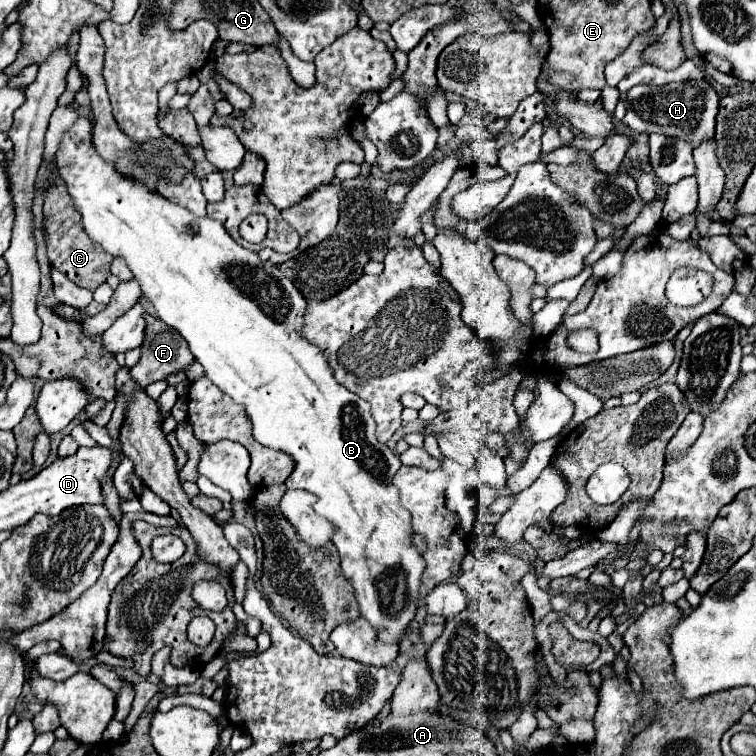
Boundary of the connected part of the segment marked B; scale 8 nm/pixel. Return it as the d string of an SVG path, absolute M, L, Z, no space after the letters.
M80 117L70 131L64 133L62 137L62 143L60 143L60 149L56 151L56 165L58 165L58 171L66 183L66 189L68 193L72 195L78 211L82 213L82 223L84 223L84 229L88 231L88 235L102 245L104 251L108 251L110 255L120 255L126 259L128 267L132 269L134 277L140 281L140 287L142 287L142 293L148 301L152 301L152 305L156 307L156 313L158 317L168 323L172 329L176 329L190 345L190 351L194 353L196 361L204 367L206 371L206 377L220 389L224 391L226 395L230 395L236 403L240 403L246 411L246 415L250 417L252 421L252 433L254 433L254 439L270 449L276 449L276 451L284 451L286 455L292 457L294 461L294 471L292 475L288 477L286 481L286 487L288 489L304 489L312 495L318 497L318 501L312 505L312 509L316 511L316 515L324 517L326 521L332 523L334 527L334 535L332 535L332 543L340 555L340 573L350 581L352 589L354 589L354 595L356 595L356 601L358 601L358 607L360 607L360 615L376 629L378 633L378 639L382 643L400 643L402 637L408 633L408 627L416 615L416 609L418 609L418 599L420 599L420 585L422 585L422 573L424 573L424 559L422 559L422 553L414 547L414 529L412 529L412 515L410 511L406 511L406 507L400 505L400 491L398 487L392 483L394 481L394 475L396 471L400 469L400 459L398 455L382 445L376 437L376 421L370 413L370 403L368 401L360 401L360 397L352 391L348 391L346 387L342 387L336 379L334 379L334 373L332 369L328 367L328 361L326 357L322 355L322 351L312 345L310 341L306 341L306 337L302 335L302 325L304 325L304 309L306 309L306 301L304 297L300 295L300 291L290 283L290 279L284 277L284 273L272 265L272 263L266 263L266 261L260 261L260 257L244 247L240 247L228 233L226 229L222 227L222 223L216 223L214 219L210 217L194 217L190 215L190 211L186 211L184 207L178 207L174 203L170 203L166 197L158 195L158 193L152 193L148 191L142 183L136 183L132 179L126 179L122 177L120 173L114 171L114 167L110 163L106 163L100 155L96 155L96 149L92 147L92 129L90 129L90 123L88 119Z

